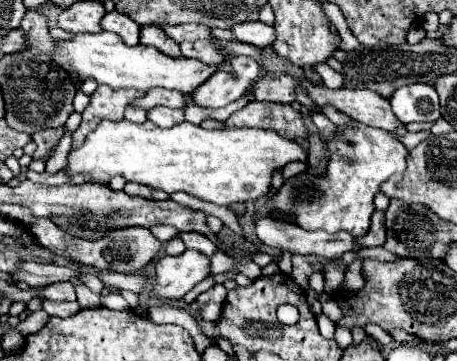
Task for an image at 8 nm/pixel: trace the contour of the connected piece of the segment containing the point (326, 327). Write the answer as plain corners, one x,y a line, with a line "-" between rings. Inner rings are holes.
318,315
316,317
318,319
318,327
320,327
320,333
324,335
324,337
328,337
328,339
332,339
334,337
334,329
336,329
336,325
326,317
326,315

